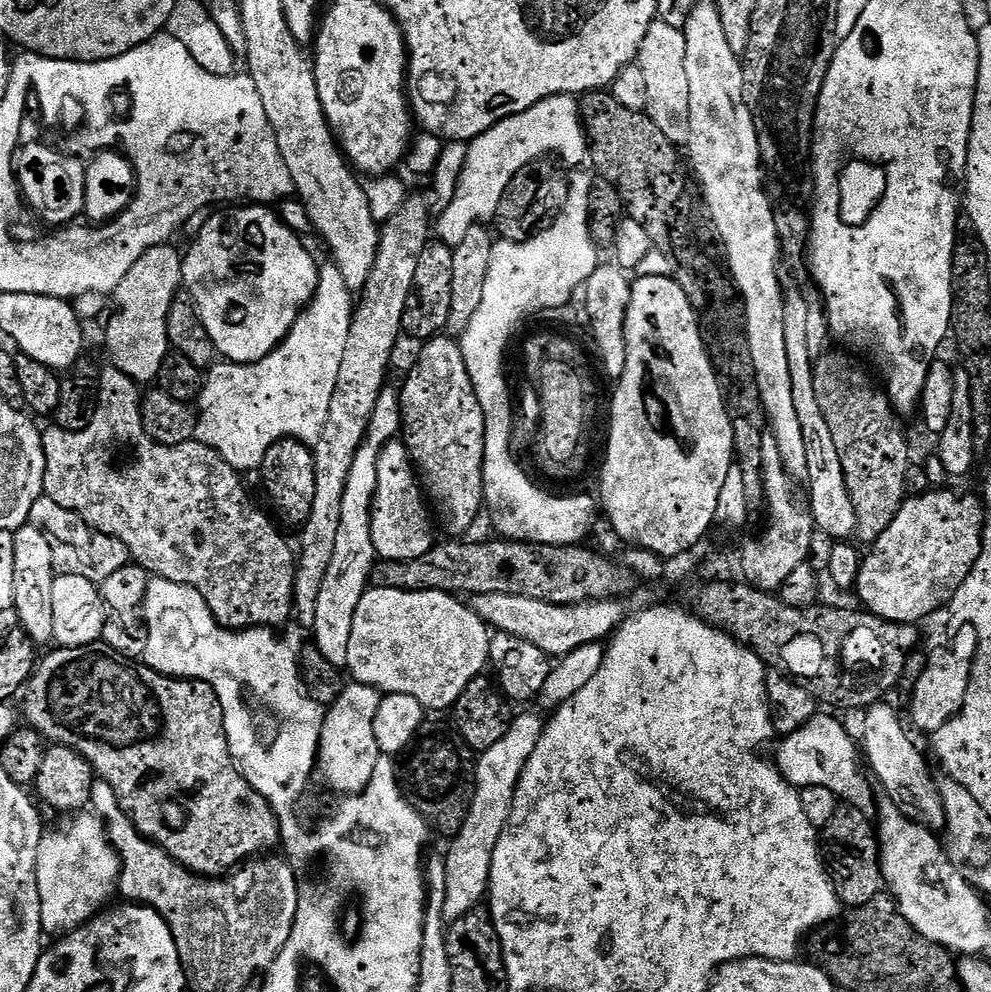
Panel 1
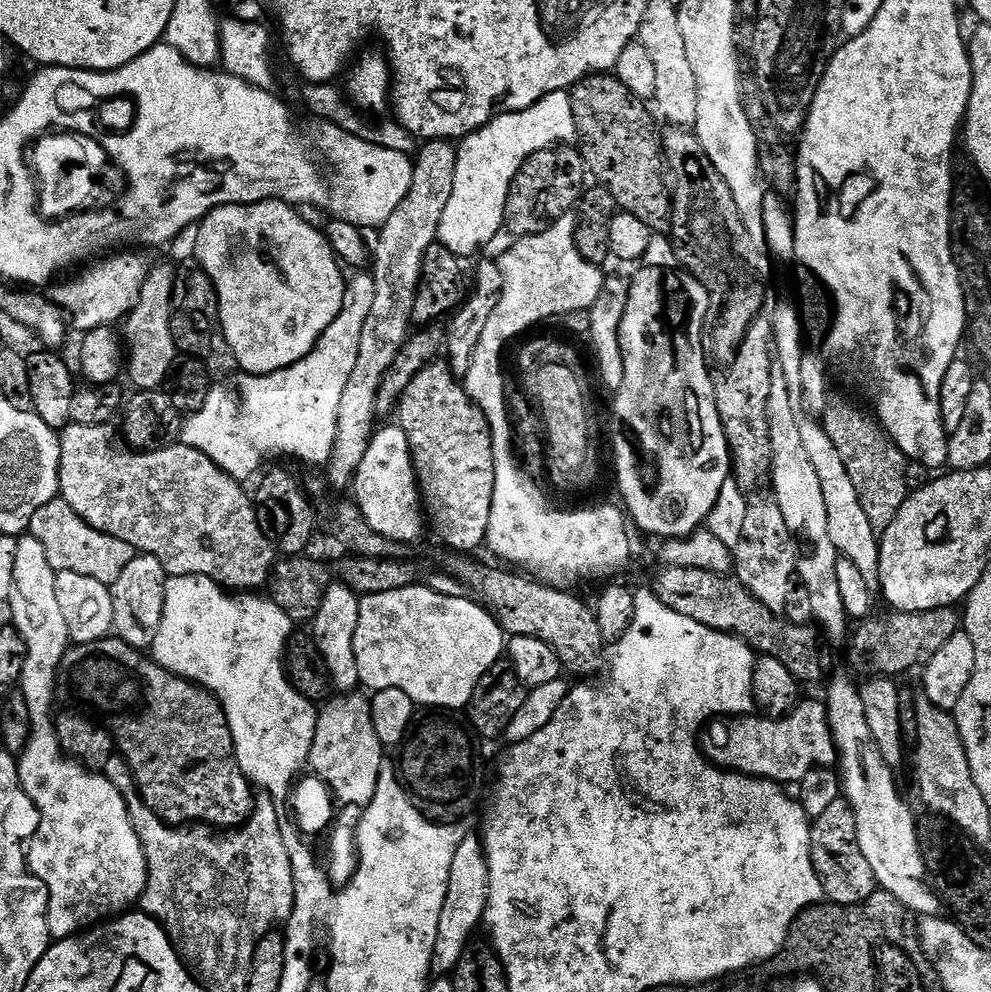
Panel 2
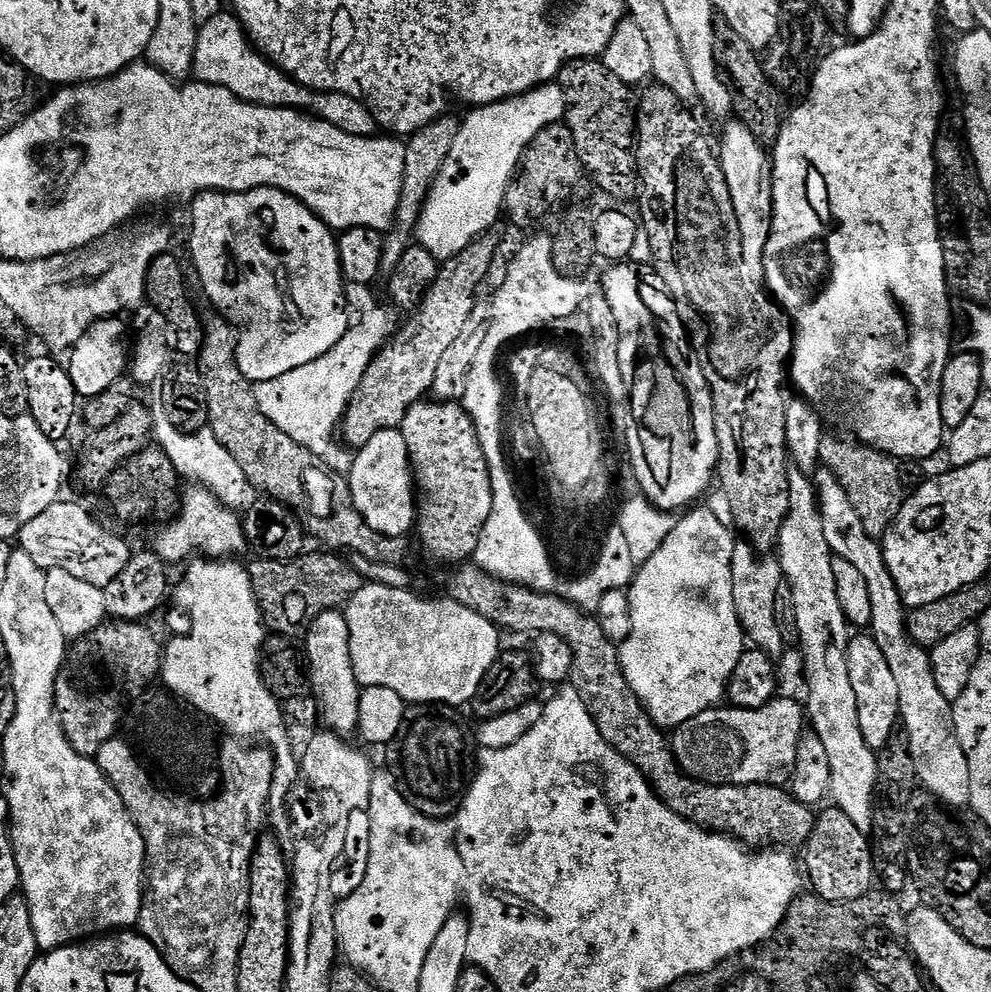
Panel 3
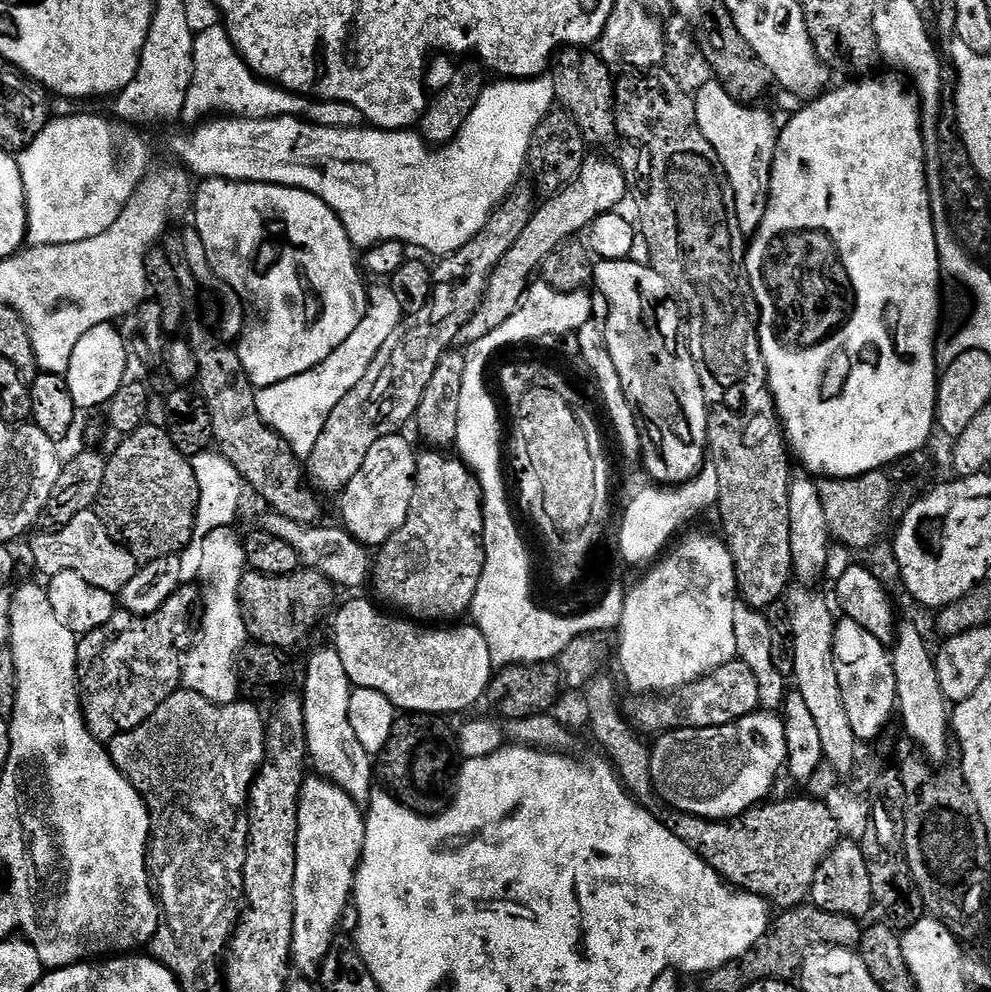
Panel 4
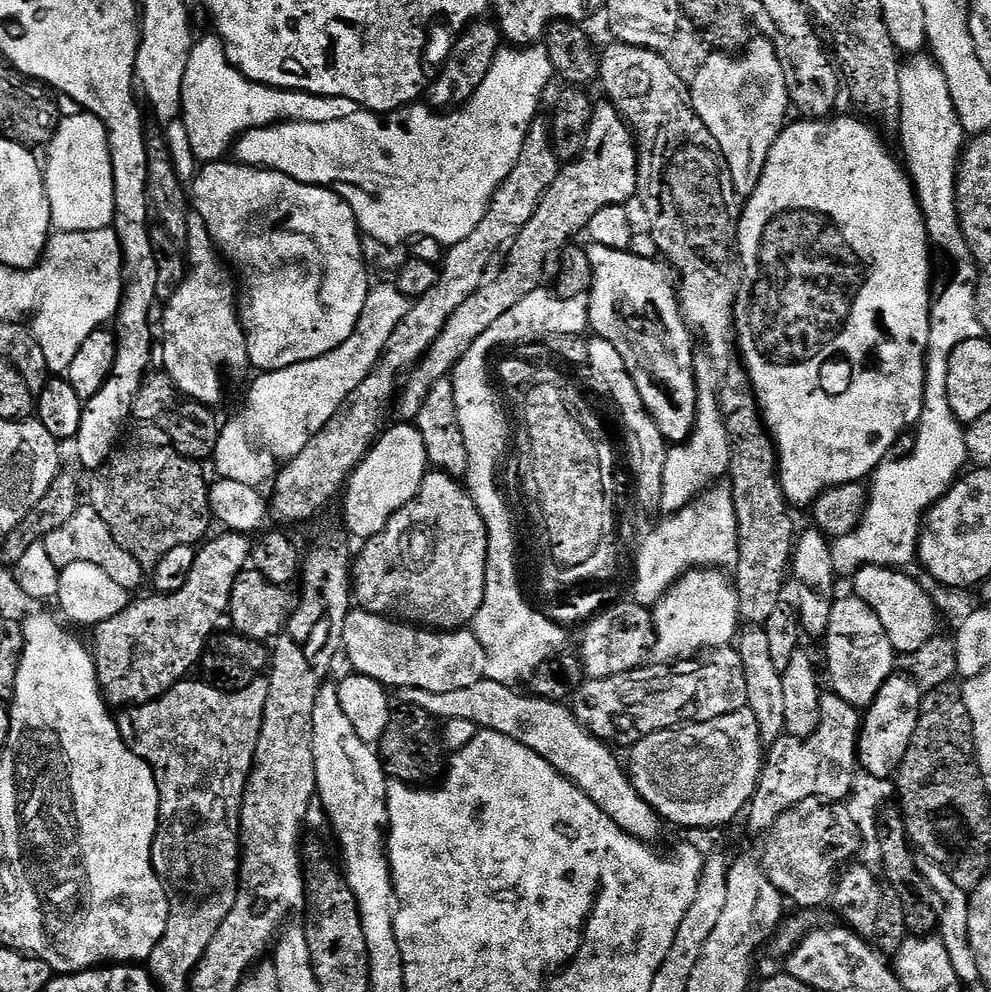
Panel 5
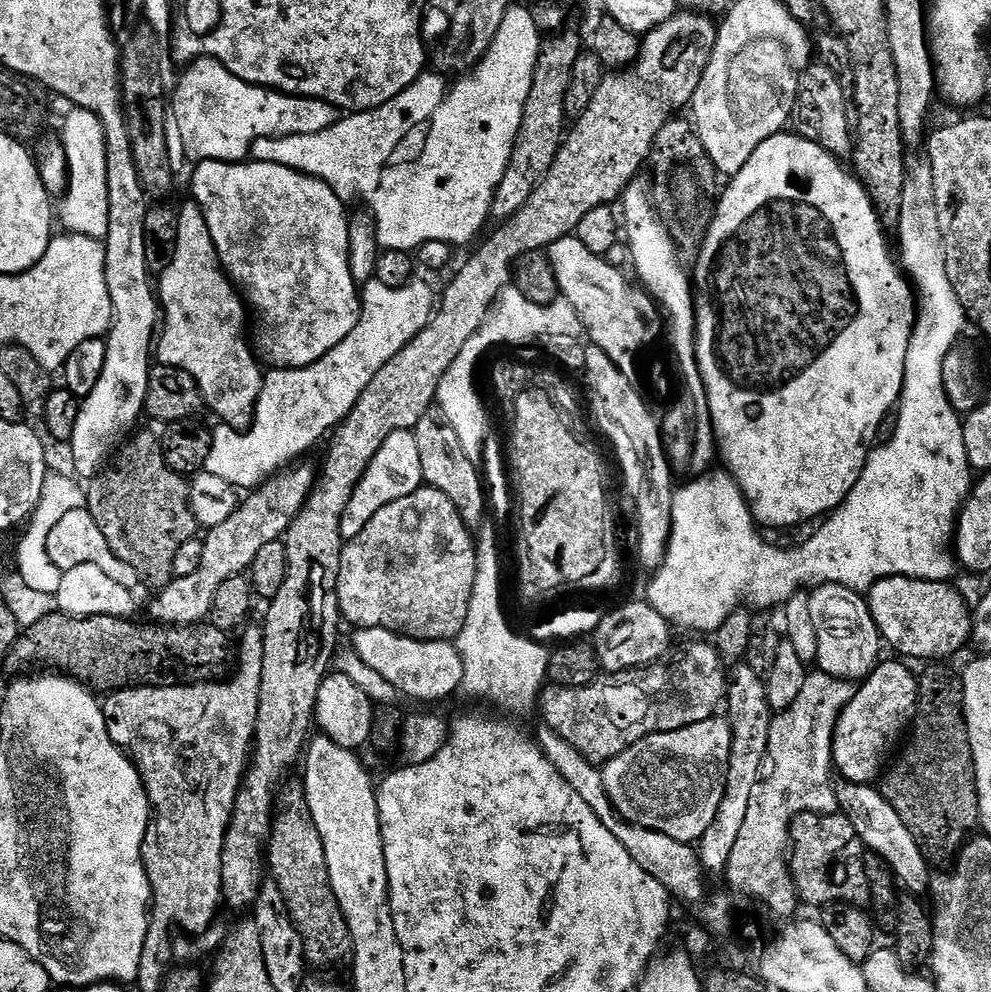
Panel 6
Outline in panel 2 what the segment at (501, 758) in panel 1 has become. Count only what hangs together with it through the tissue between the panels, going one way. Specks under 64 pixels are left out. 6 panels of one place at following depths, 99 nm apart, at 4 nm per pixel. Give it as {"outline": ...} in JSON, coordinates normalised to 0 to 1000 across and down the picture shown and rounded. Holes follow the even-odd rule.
{"outline":[[[475,841],[469,842],[458,861],[458,873],[454,873],[454,893],[450,897],[450,909],[446,909],[446,925],[442,925],[442,946],[436,963],[436,980],[452,982],[459,977],[466,962],[472,959],[476,939],[485,934],[492,912],[492,865],[487,850]]]}

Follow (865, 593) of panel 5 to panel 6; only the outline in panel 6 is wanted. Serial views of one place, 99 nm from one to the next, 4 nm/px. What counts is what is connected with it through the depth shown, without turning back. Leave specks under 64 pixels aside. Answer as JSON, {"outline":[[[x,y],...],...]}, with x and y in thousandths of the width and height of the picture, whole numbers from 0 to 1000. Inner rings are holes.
{"outline":[[[895,581],[876,594],[874,604],[891,648],[917,666],[949,667],[952,661],[961,661],[978,652],[983,617],[960,588]]]}

